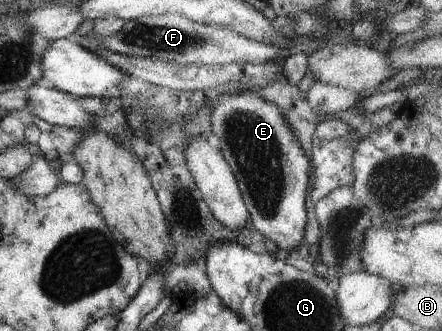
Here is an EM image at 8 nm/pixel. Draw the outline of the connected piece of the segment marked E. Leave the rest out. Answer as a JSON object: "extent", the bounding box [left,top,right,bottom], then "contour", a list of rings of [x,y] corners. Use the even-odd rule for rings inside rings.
{"extent":[211,90,312,255],"contour":[[[254,90],[220,95],[212,102],[211,120],[219,151],[236,177],[251,223],[287,255],[304,239],[304,200],[312,166],[291,124],[279,106]]]}

